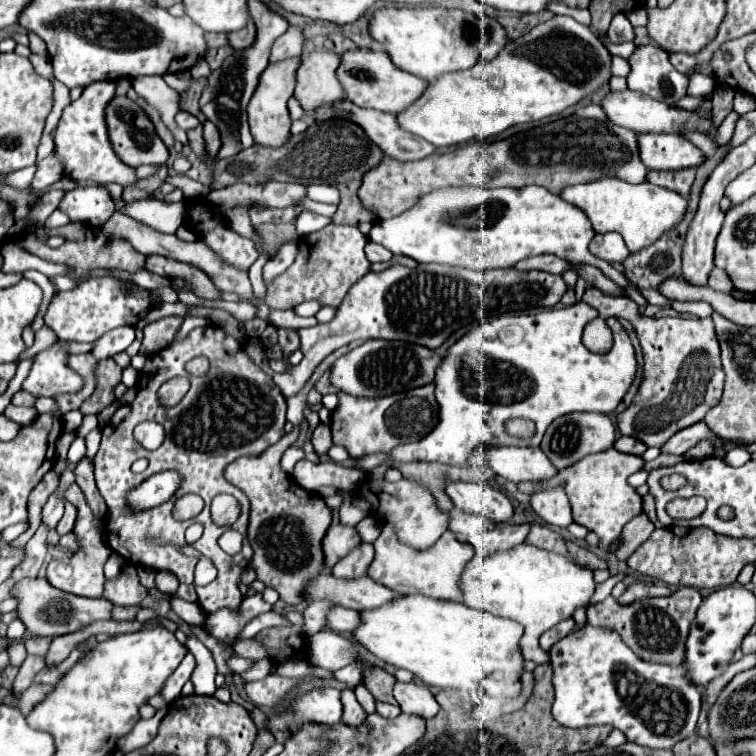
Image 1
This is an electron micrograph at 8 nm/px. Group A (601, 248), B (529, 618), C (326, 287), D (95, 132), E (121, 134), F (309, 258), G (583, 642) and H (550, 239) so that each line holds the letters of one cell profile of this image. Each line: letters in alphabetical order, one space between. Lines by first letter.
A
B
C F
D
E
G
H

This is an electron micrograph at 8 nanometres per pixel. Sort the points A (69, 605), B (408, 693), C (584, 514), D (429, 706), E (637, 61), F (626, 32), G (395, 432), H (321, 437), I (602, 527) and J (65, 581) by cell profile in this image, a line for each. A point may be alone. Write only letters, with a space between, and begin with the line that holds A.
A
B D
C I
E
F
G
H
J

